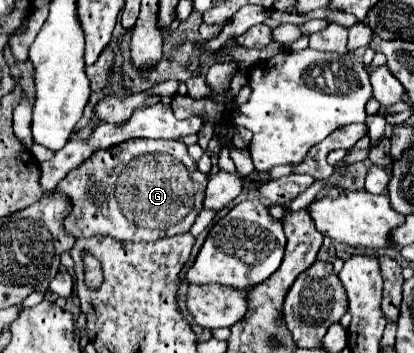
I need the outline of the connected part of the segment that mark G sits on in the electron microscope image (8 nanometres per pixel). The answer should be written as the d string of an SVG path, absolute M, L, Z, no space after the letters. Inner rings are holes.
M141 138L141 140L127 140L125 144L119 144L117 148L109 148L109 152L97 152L97 156L93 156L93 158L91 158L89 162L85 162L81 168L69 172L69 176L67 176L65 180L61 180L61 184L57 186L57 190L59 190L61 194L65 194L65 196L71 200L71 204L75 206L75 208L71 210L71 216L65 220L65 228L69 230L69 234L73 234L75 238L89 238L89 236L101 234L101 236L113 236L113 238L117 238L117 240L137 240L137 242L155 242L155 240L165 238L165 236L175 236L175 234L189 232L189 228L193 226L195 218L199 216L199 212L201 212L201 208L203 208L205 188L207 188L207 176L197 170L197 162L187 154L187 146L185 146L183 142L177 142L177 140L145 140L145 138ZM77 206L81 206L81 210L83 210L83 206L85 206L85 210L87 210L87 212L81 212L79 218L77 218L77 210L79 210Z

